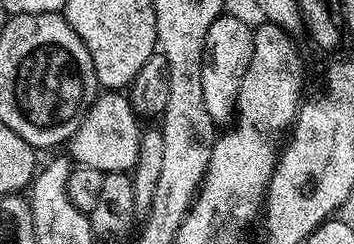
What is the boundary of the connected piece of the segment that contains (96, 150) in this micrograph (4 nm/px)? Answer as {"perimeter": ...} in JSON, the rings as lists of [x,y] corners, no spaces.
{"perimeter":[[[104,91],[88,108],[88,114],[72,140],[67,142],[66,149],[69,149],[67,152],[77,166],[94,167],[102,174],[128,173],[135,169],[136,161],[140,158],[141,132],[142,121],[132,110],[131,100],[123,92]]]}

